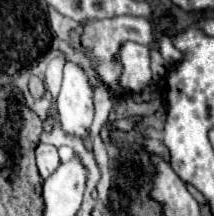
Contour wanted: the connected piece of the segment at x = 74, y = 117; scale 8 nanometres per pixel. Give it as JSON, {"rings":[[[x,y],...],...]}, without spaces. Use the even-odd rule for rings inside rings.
{"rings":[[[74,64],[64,66],[64,80],[58,94],[58,112],[62,130],[70,136],[84,138],[94,118],[92,106],[92,88],[82,72]]]}

